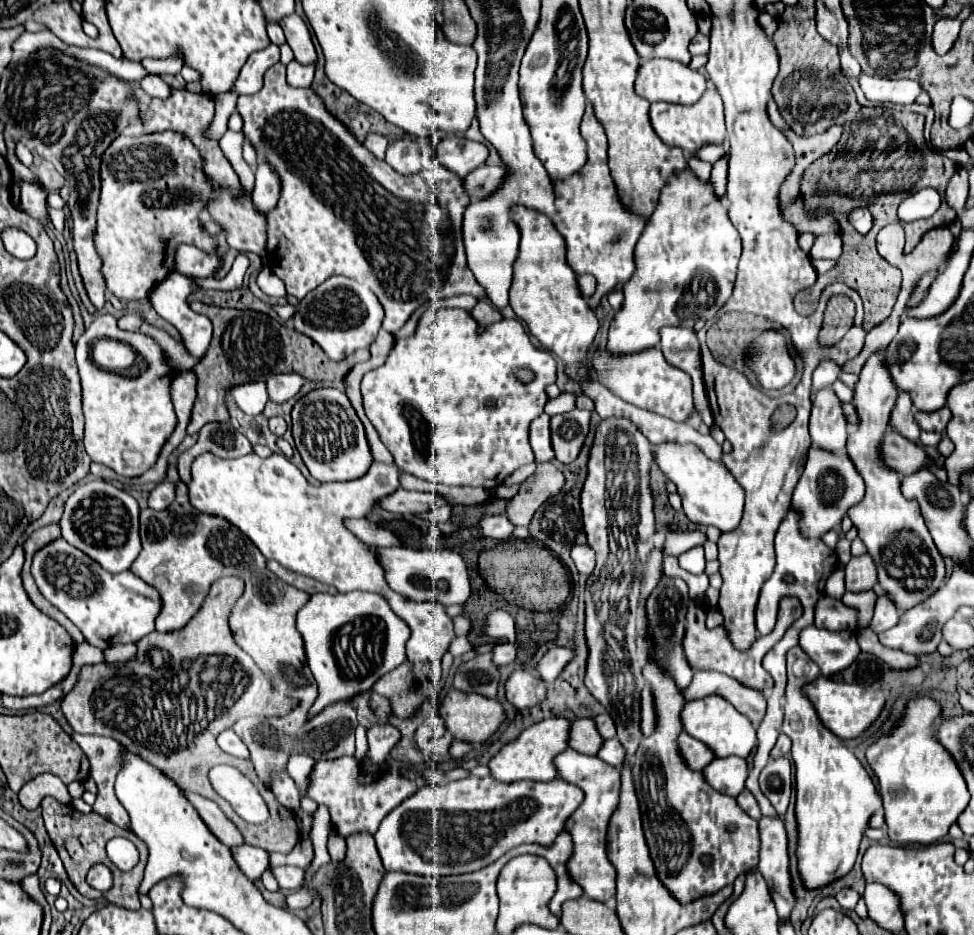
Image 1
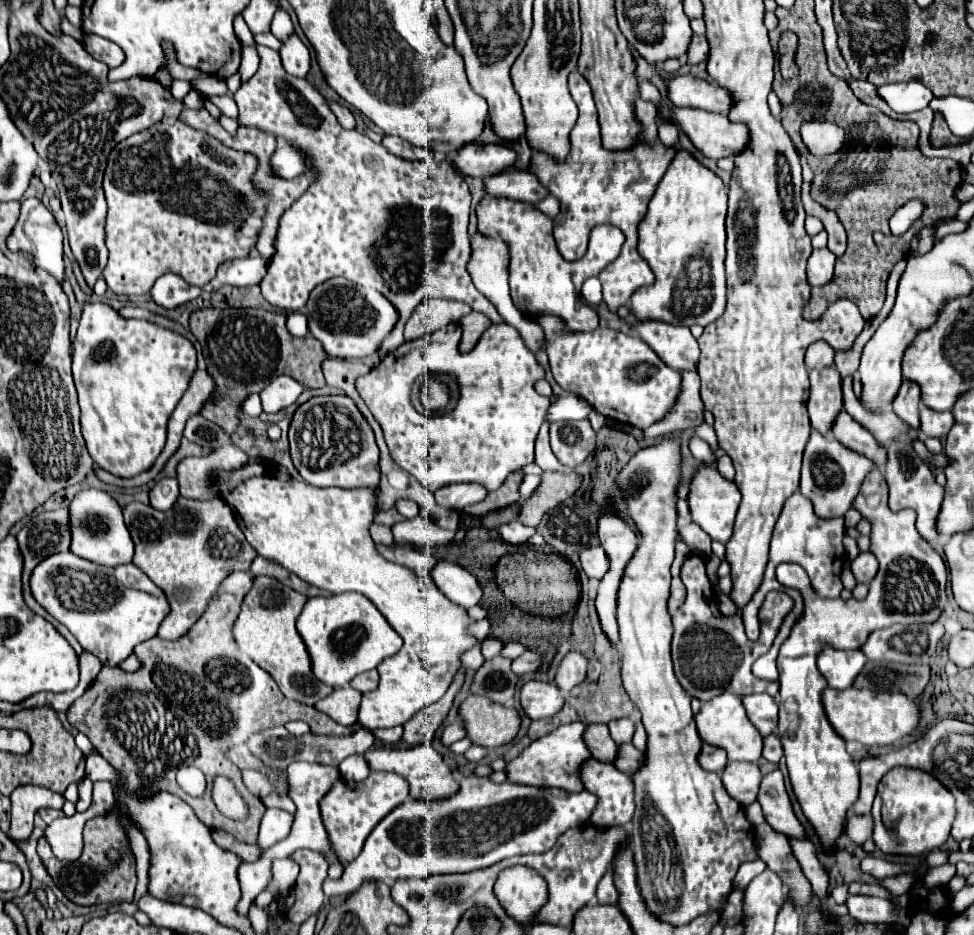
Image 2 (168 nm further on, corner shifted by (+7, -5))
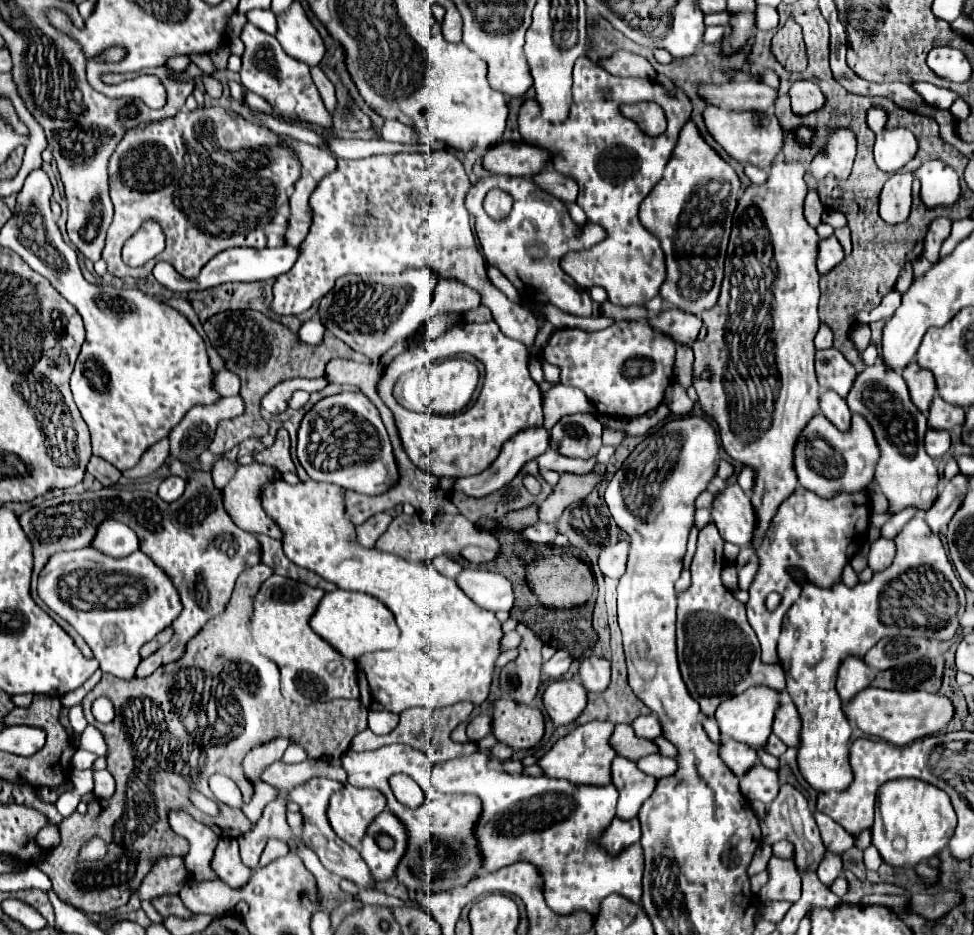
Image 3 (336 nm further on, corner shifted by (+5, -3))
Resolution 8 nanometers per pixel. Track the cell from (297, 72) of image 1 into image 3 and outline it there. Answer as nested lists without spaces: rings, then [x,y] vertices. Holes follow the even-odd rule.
[[[293,1],[285,13],[277,15],[275,37],[287,55],[307,65],[317,65],[325,55],[325,43],[299,1]]]

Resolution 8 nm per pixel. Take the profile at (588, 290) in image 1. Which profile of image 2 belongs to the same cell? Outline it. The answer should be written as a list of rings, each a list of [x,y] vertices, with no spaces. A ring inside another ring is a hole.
[[[591,277],[591,279],[587,279],[585,283],[583,283],[583,287],[581,287],[581,297],[589,303],[589,305],[597,305],[599,301],[601,301],[601,283],[599,283],[599,279],[597,277]]]

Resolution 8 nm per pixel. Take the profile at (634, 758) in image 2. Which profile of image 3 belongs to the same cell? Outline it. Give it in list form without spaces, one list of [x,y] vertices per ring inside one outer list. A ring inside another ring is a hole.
[[[655,753],[655,755],[643,757],[641,761],[637,761],[637,767],[641,771],[645,771],[645,773],[657,777],[657,779],[661,779],[661,777],[669,777],[669,775],[673,775],[677,771],[677,761],[669,759],[665,755]]]

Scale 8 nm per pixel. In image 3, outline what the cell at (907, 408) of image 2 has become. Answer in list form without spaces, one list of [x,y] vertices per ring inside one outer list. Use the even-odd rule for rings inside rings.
[[[913,361],[913,363],[909,363],[905,367],[903,377],[907,381],[907,387],[909,387],[909,393],[911,393],[913,403],[923,413],[927,413],[929,411],[929,405],[931,405],[931,399],[933,399],[933,395],[937,391],[937,383],[933,381],[933,373],[929,373],[929,369],[921,369]]]

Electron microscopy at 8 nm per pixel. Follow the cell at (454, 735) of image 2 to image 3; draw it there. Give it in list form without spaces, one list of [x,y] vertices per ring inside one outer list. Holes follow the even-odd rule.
[[[477,715],[467,725],[467,735],[471,741],[479,741],[479,739],[491,735],[491,715]]]

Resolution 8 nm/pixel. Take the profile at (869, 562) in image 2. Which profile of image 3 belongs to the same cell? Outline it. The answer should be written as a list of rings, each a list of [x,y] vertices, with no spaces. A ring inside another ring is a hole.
[[[879,539],[871,545],[871,551],[869,551],[869,567],[873,571],[881,571],[881,569],[887,569],[891,563],[893,563],[893,557],[895,557],[895,545],[893,545],[893,539]]]

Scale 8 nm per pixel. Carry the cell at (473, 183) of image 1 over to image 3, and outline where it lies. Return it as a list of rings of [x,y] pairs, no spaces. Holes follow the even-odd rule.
[[[555,169],[543,171],[543,173],[535,175],[533,179],[535,179],[535,183],[537,183],[543,191],[551,193],[553,197],[559,197],[559,199],[565,201],[565,203],[575,203],[577,193],[579,193],[577,181],[573,181],[573,179],[569,179],[569,177],[561,175],[561,173],[557,173]]]

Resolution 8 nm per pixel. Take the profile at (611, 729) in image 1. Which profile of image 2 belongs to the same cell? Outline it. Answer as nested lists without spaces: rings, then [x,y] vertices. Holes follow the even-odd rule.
[[[613,719],[611,723],[607,723],[609,731],[611,731],[611,739],[615,739],[615,743],[631,743],[635,725],[631,719]]]

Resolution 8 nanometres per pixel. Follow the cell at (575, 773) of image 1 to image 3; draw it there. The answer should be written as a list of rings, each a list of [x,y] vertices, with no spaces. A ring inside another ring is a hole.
[[[617,757],[613,761],[613,783],[619,789],[619,805],[617,817],[619,819],[633,819],[639,813],[639,807],[657,787],[657,777],[641,773],[635,761],[625,757]]]

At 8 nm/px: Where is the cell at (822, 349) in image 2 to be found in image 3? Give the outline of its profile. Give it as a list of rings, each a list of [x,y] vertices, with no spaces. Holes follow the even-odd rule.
[[[821,323],[819,333],[817,333],[817,337],[815,337],[815,347],[817,347],[817,349],[827,349],[827,347],[831,347],[831,345],[833,345],[833,333],[831,333],[831,329],[829,329],[825,323]]]

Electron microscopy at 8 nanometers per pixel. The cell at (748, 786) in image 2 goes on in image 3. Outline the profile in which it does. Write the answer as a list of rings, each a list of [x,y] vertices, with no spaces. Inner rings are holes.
[[[761,763],[751,767],[743,777],[741,777],[741,793],[753,801],[759,799],[763,803],[771,803],[777,797],[779,791],[779,775],[773,769],[763,767]]]

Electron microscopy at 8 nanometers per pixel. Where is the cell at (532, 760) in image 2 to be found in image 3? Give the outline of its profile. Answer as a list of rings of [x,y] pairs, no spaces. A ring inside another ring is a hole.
[[[591,721],[585,725],[579,725],[569,735],[561,737],[555,747],[539,759],[539,765],[545,769],[547,777],[555,779],[567,779],[573,783],[587,783],[587,785],[609,785],[611,773],[609,765],[617,757],[615,749],[609,745],[609,739],[613,735],[615,725],[609,721]]]

